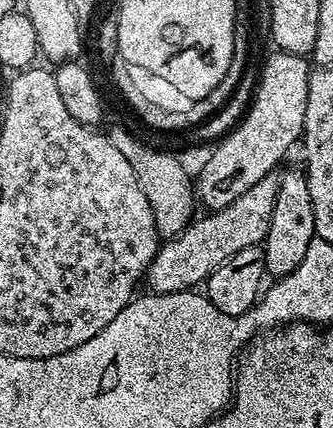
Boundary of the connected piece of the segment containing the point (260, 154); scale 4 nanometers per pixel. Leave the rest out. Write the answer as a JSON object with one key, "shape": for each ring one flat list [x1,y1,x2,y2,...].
{"shape":[[273,51,273,54,265,61,265,66,259,69,259,80,256,90,249,102,248,110,244,118,237,122,224,137,220,138,212,146,213,154,205,161,201,174,195,177,195,197,206,206,206,210,212,211,227,207,227,203,235,203,243,191,255,187,259,179,263,179,268,173,274,172,277,164,285,157,285,152,293,144,302,140,305,131,305,116,307,115,307,87,311,65,305,57,299,57,294,53,282,53]]}

